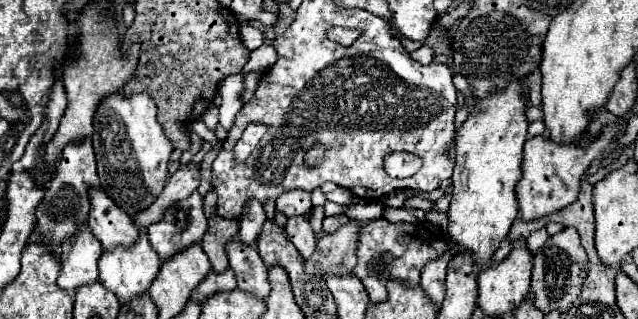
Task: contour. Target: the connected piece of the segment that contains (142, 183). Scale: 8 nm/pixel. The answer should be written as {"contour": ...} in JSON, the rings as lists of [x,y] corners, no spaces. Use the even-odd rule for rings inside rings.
{"contour":[[[112,93],[104,97],[96,107],[92,143],[98,163],[100,187],[128,215],[148,209],[166,185],[166,165],[172,153],[172,143],[164,135],[162,125],[156,121],[154,99],[148,93],[138,93],[132,97]]]}

